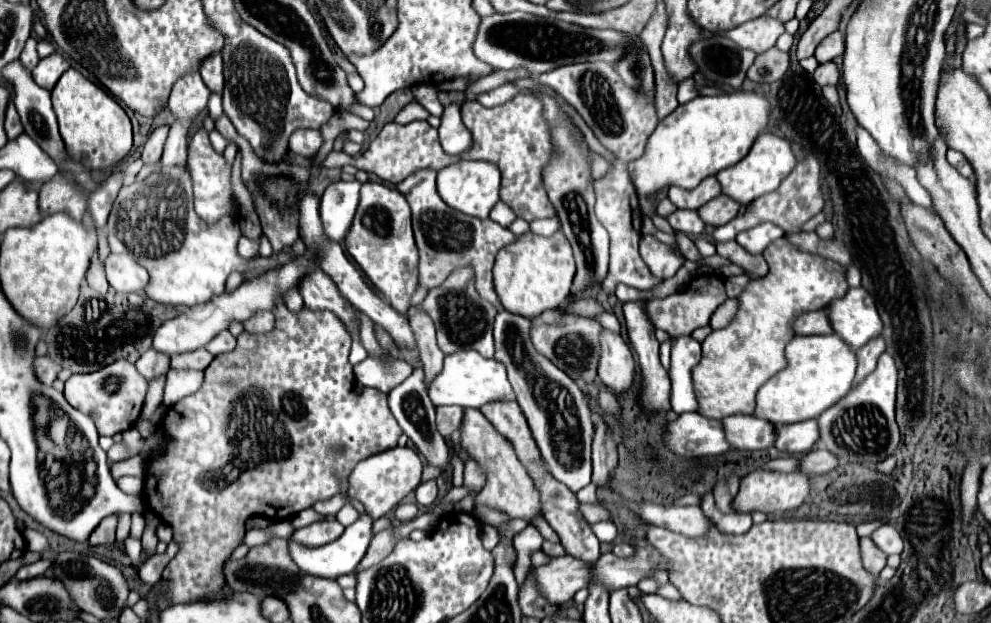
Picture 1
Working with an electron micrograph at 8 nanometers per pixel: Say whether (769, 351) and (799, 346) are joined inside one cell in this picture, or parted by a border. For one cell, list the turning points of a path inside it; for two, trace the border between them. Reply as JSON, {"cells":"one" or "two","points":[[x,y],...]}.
{"cells":"two","points":[[754,414],[756,395],[760,387],[763,387],[774,375],[777,375],[787,367],[785,348],[795,335]]}

